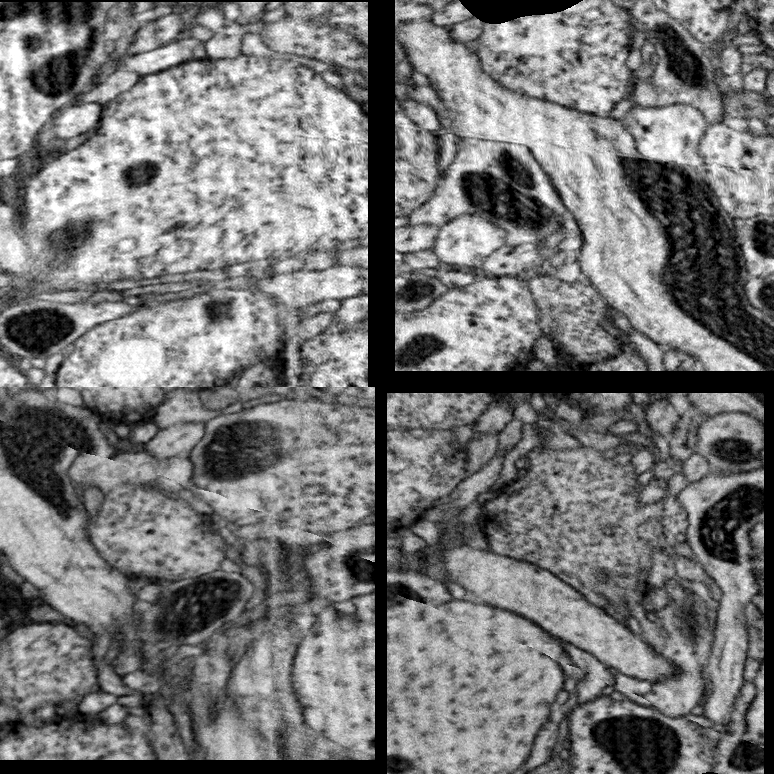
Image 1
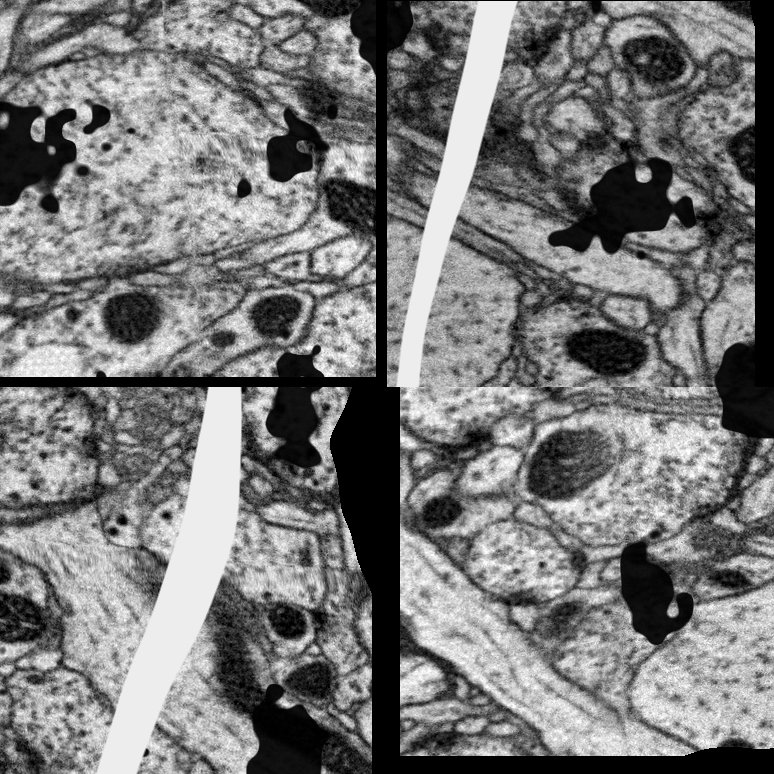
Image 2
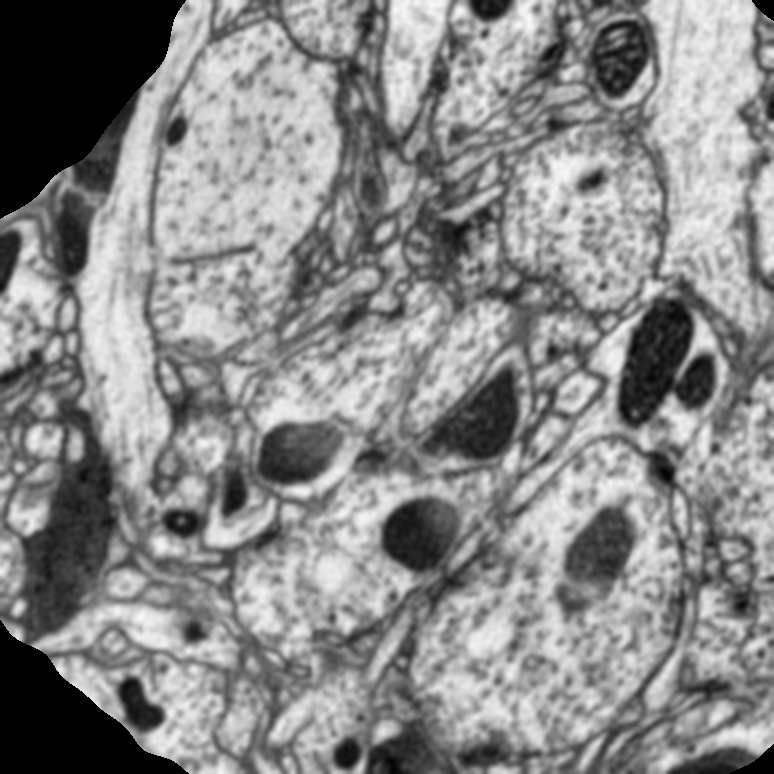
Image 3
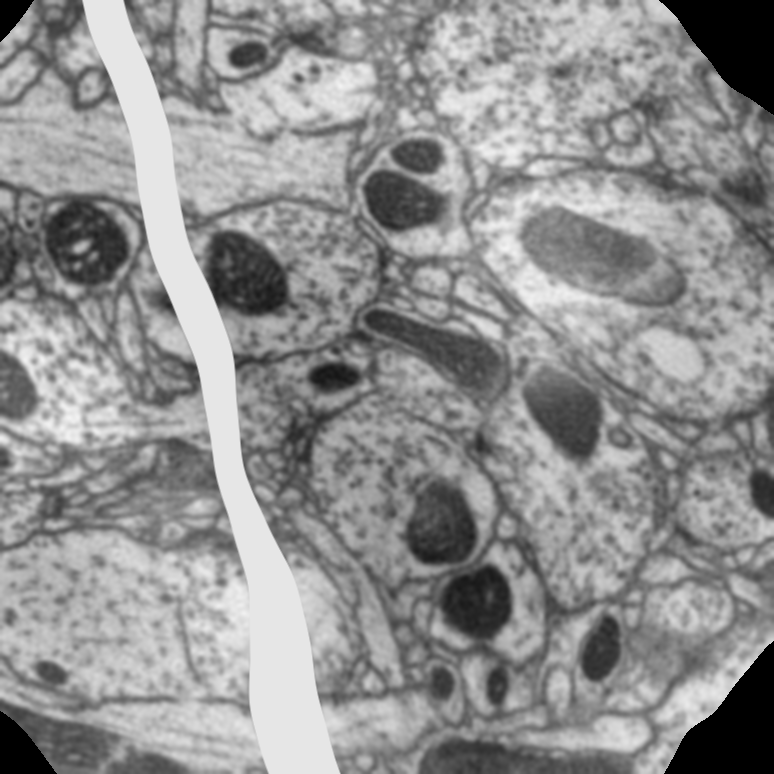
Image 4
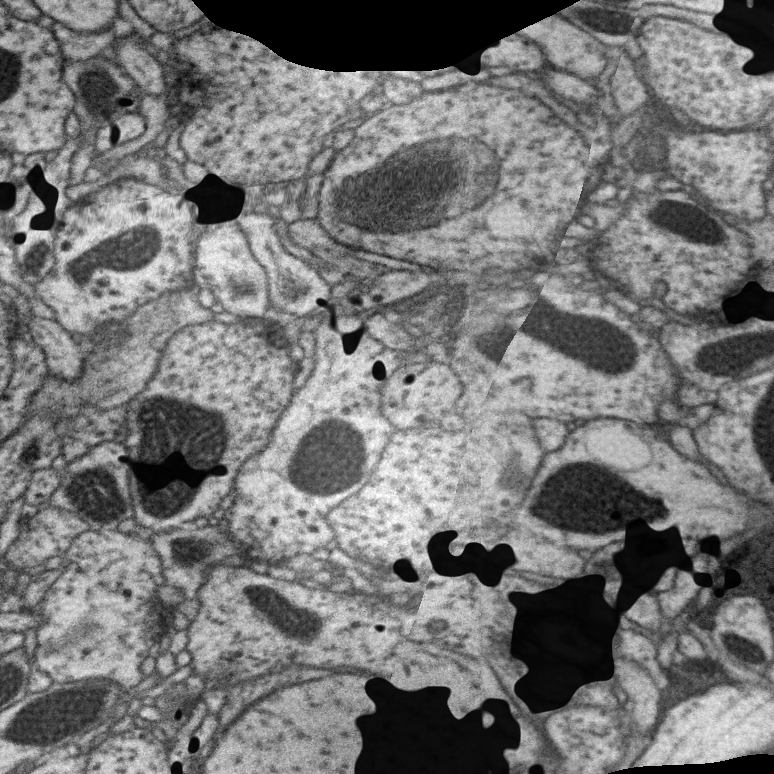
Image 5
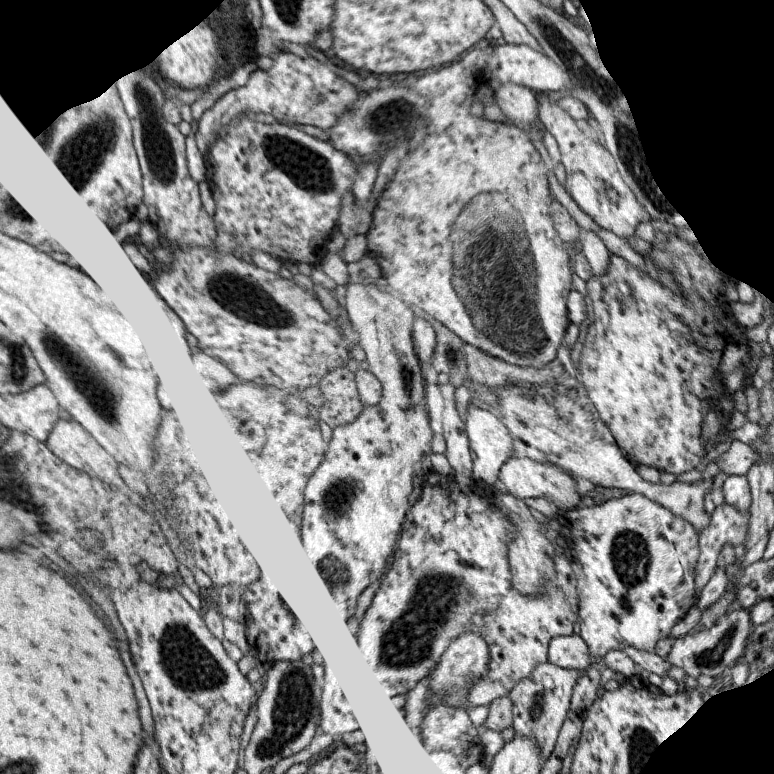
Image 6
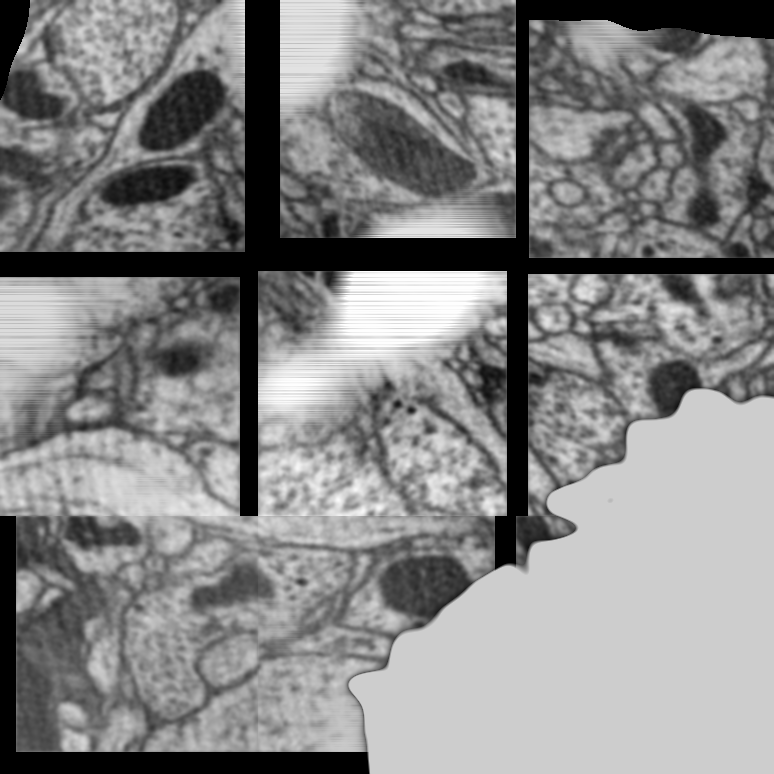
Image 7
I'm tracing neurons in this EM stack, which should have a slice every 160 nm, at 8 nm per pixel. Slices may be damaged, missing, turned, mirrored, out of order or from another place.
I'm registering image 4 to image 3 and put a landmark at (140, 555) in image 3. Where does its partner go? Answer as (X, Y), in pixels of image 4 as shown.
(535, 712)

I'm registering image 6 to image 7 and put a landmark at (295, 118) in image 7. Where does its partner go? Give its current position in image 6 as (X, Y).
(447, 193)

